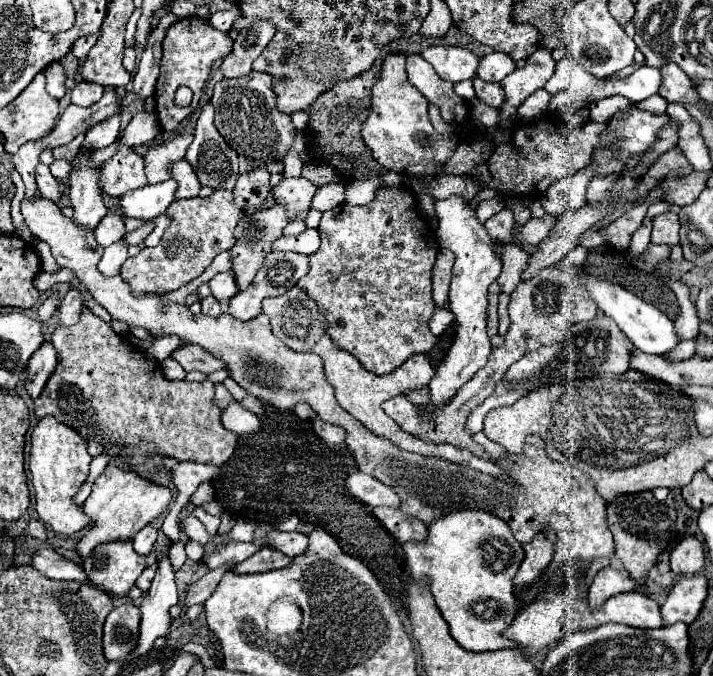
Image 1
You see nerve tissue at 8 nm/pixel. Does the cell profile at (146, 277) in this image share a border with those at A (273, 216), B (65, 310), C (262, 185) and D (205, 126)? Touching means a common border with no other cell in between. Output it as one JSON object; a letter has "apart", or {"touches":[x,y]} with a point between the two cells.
{"A":{"touches":[234,233]},"B":"apart","C":{"touches":[235,203]},"D":{"touches":[223,190]}}

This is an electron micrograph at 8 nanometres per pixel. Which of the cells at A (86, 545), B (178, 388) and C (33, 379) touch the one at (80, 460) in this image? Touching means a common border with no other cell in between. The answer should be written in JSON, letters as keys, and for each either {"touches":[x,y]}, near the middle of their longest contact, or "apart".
{"A":{"touches":[88,515]},"B":{"touches":[66,425]},"C":"apart"}

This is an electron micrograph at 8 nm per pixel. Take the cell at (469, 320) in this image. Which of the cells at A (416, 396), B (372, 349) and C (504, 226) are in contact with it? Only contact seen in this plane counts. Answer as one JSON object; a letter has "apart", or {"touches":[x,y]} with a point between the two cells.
{"A":{"touches":[428,398]},"B":{"touches":[435,239]},"C":{"touches":[488,234]}}

